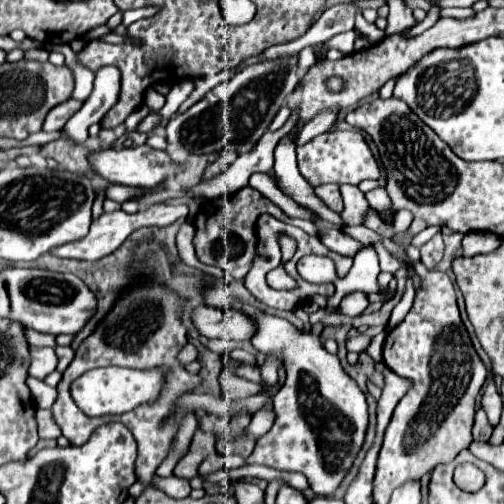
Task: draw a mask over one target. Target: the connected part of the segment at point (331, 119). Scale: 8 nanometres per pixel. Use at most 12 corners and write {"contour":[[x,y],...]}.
{"contour":[[324,111],[300,131],[296,145],[304,145],[338,121],[340,111]]}

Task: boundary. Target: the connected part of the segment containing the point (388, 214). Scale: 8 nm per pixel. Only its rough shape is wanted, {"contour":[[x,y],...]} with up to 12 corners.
{"contour":[[386,189],[366,193],[368,205],[388,225],[398,211],[392,207]]}

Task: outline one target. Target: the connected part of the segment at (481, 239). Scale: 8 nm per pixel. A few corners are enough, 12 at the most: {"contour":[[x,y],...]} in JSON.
{"contour":[[470,231],[462,239],[462,257],[486,255],[502,237]]}

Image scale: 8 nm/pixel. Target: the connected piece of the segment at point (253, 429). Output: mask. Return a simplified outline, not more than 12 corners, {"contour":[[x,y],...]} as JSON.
{"contour":[[262,409],[252,416],[245,435],[258,439],[272,427],[276,415]]}

